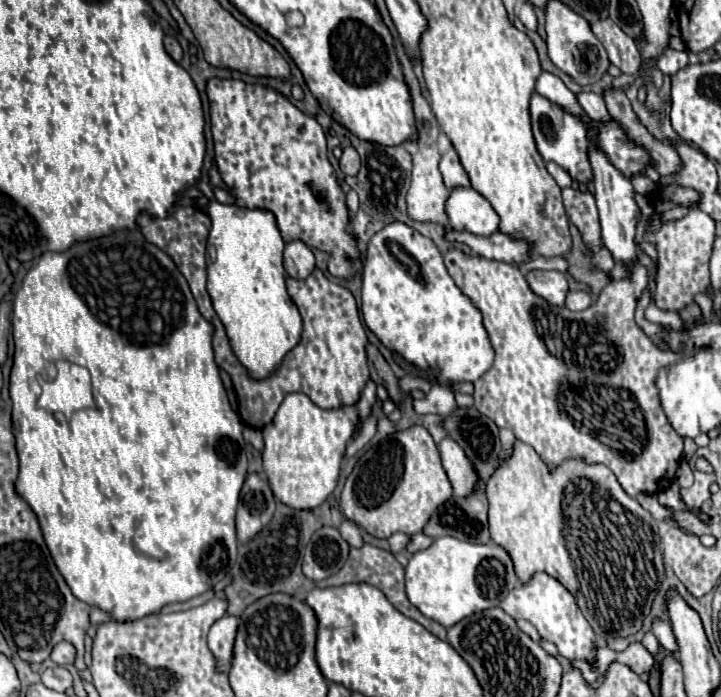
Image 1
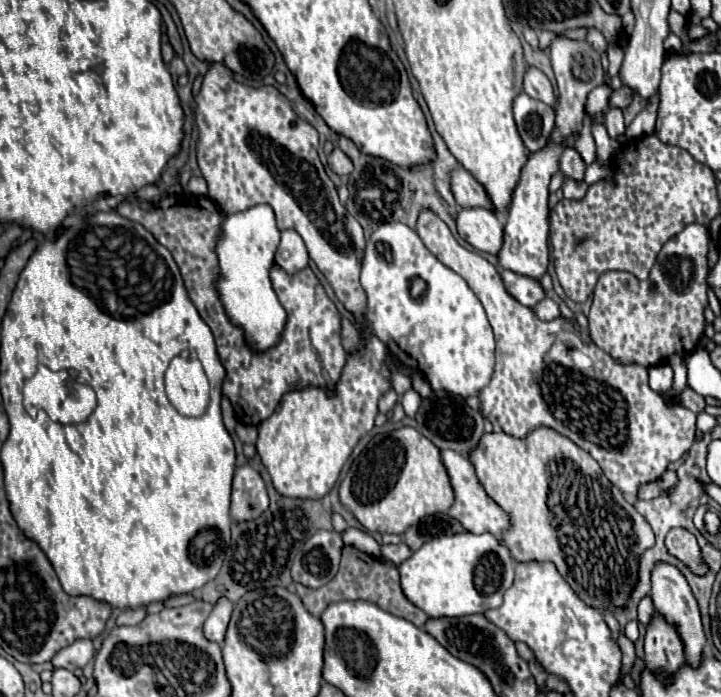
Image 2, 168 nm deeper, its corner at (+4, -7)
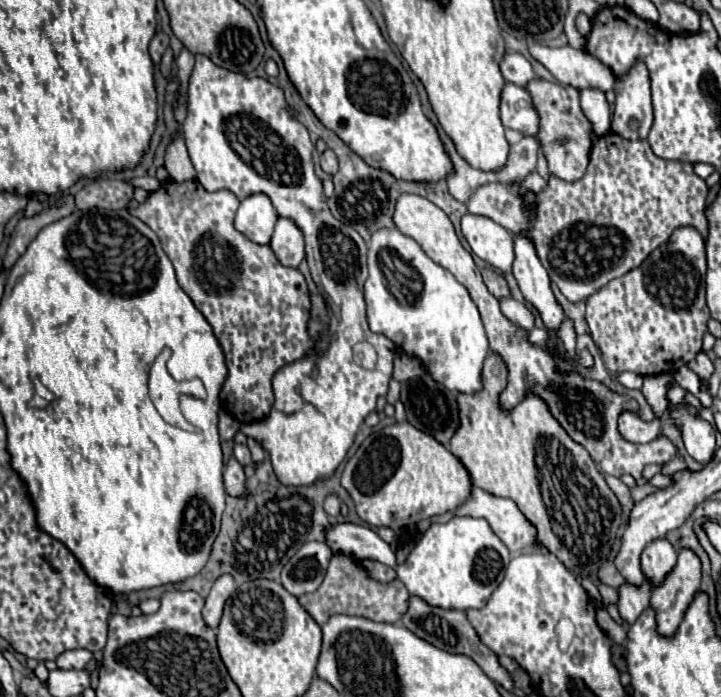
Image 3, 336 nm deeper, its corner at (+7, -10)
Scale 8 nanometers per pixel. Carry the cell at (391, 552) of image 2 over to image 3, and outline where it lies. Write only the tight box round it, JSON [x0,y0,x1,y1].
[325,523,395,567]

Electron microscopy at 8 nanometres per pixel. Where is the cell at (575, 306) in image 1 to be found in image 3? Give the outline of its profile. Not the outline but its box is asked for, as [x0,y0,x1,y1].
[499,297,533,329]

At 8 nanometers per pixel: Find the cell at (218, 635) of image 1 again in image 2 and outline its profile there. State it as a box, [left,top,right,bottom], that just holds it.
[204,598,232,644]

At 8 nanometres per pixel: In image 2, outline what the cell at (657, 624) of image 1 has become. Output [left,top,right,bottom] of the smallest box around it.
[638,596,654,626]

